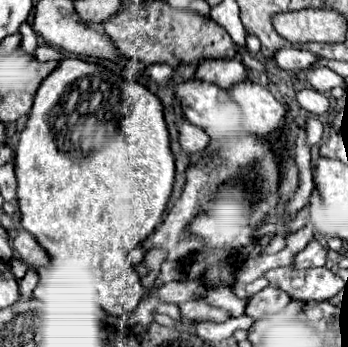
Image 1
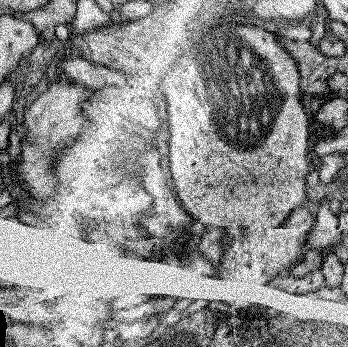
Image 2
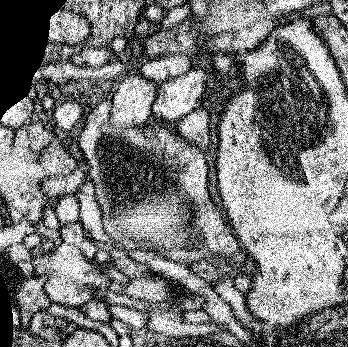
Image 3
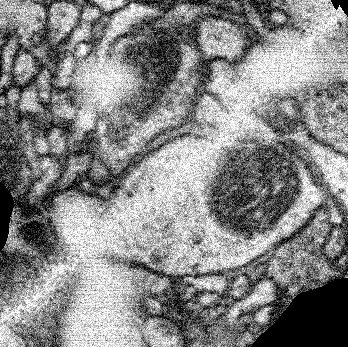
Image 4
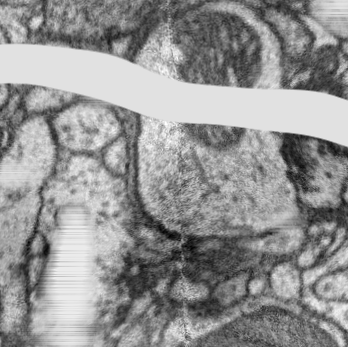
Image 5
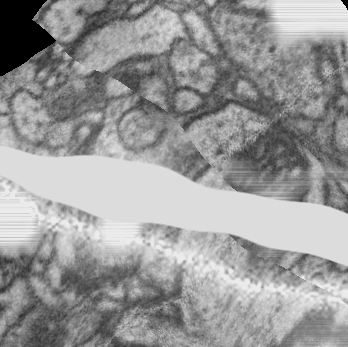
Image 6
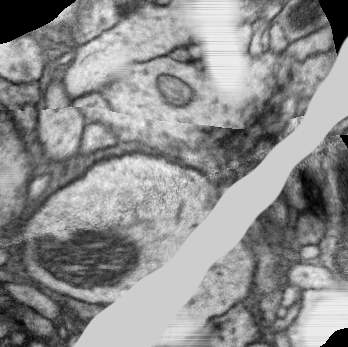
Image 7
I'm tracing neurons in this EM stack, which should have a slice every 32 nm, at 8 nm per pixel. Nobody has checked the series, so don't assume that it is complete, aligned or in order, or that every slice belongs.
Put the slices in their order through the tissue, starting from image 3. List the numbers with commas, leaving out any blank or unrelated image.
3, 4, 1, 2, 6, 5, 7

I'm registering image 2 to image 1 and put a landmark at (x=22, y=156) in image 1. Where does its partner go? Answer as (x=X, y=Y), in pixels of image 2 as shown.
(x=301, y=134)

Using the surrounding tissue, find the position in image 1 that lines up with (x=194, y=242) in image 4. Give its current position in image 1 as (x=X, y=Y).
(x=52, y=195)

